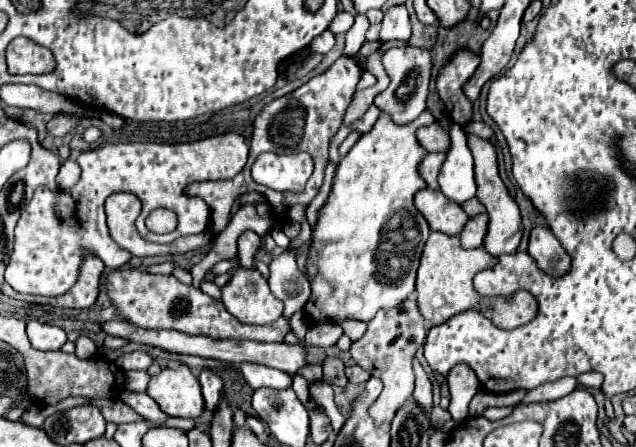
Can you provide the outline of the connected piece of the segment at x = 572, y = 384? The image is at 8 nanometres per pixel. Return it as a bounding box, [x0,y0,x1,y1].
[519,378,577,404]

